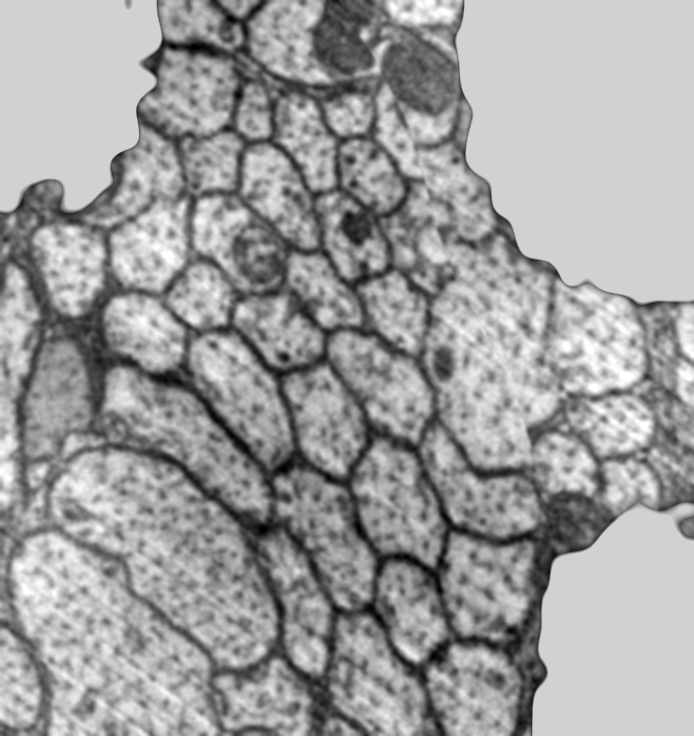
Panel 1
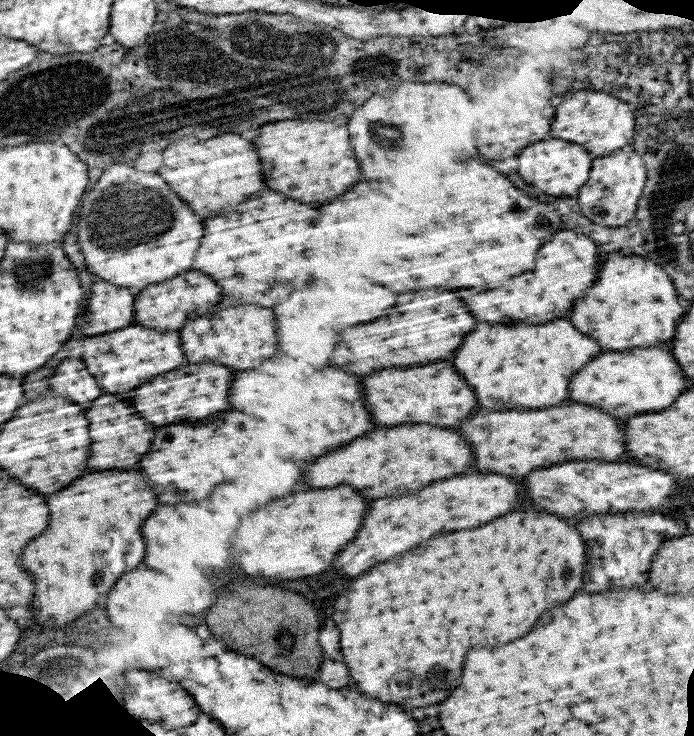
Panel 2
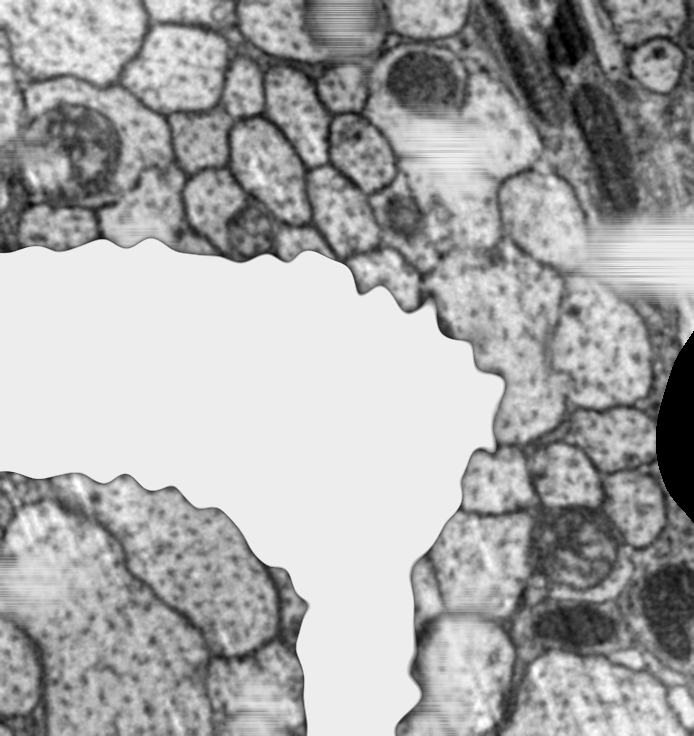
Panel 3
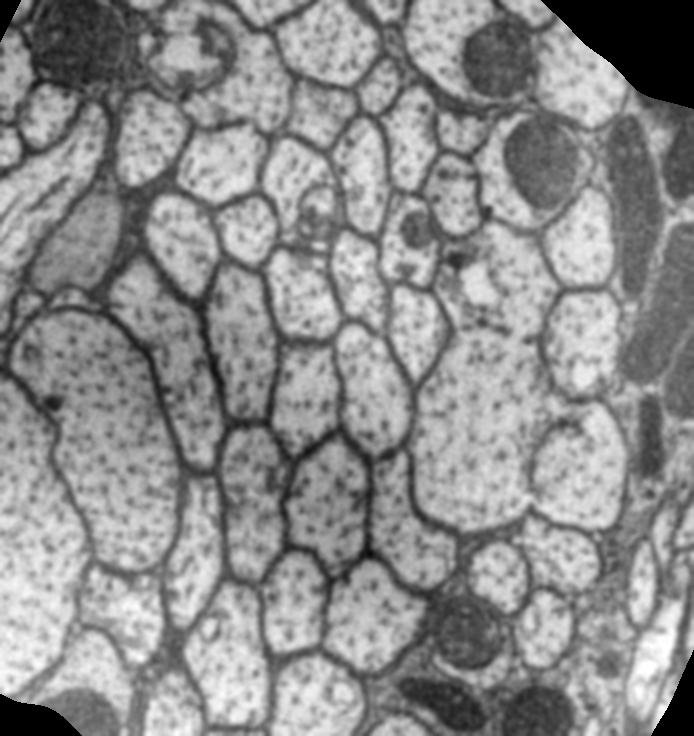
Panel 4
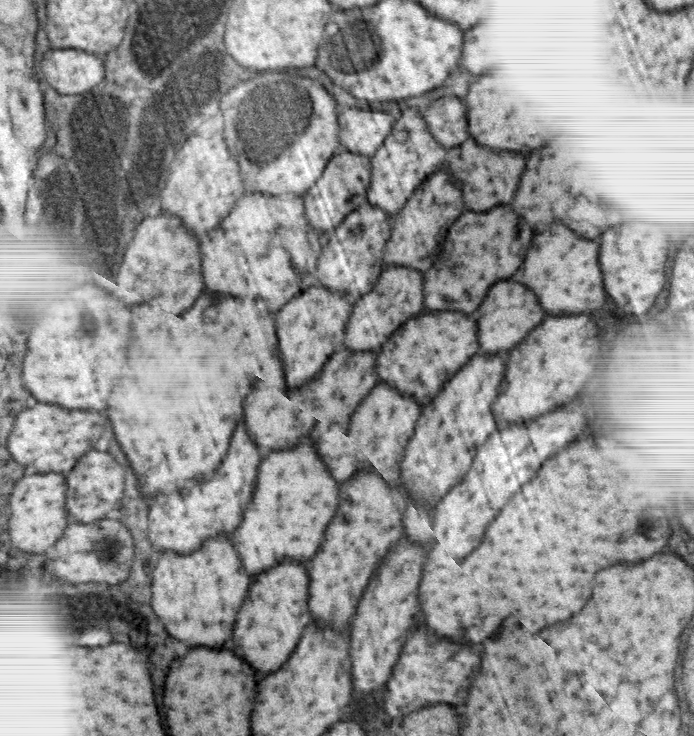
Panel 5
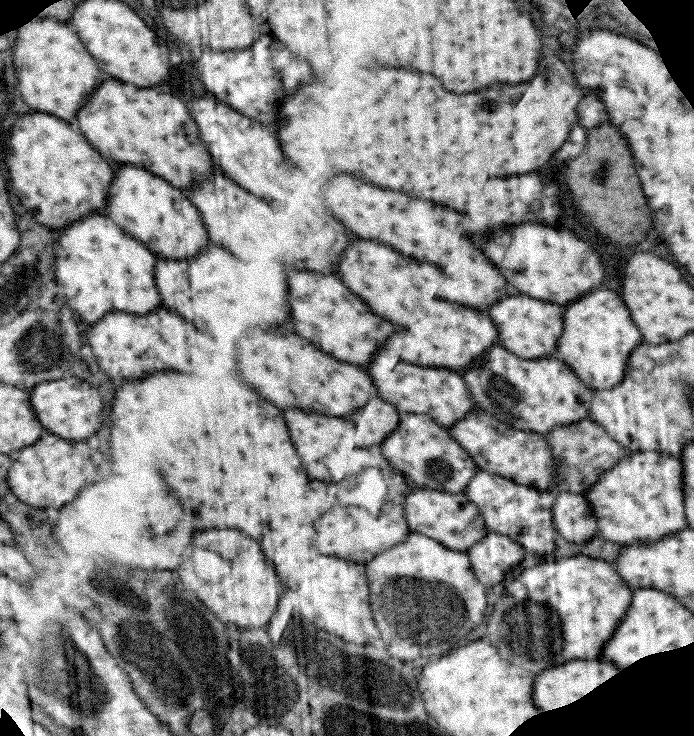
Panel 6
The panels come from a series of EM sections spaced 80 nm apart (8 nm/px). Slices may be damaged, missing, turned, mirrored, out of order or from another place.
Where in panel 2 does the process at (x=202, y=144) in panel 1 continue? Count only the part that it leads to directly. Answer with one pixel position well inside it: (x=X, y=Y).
(x=121, y=437)

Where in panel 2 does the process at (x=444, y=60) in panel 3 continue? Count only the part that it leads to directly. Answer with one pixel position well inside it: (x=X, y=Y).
(x=134, y=231)

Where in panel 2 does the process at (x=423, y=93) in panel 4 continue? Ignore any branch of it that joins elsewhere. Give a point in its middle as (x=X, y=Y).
(x=122, y=361)

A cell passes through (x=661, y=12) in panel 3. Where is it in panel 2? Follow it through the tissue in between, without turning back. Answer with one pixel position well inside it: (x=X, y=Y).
(x=58, y=8)

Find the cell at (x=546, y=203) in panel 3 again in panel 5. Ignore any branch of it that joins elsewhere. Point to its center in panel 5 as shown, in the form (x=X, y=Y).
(x=163, y=257)

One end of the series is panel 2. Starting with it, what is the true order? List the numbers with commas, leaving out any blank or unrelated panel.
2, 5, 6, 4, 1, 3

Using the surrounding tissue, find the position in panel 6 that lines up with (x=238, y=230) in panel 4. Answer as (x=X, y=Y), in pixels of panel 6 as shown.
(x=537, y=324)

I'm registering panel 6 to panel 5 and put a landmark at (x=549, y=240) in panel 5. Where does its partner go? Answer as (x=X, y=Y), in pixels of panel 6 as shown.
(x=596, y=362)

